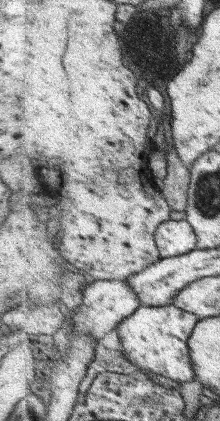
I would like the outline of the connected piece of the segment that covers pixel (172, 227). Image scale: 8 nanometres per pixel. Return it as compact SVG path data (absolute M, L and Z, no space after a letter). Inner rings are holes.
M170 219L159 226L159 230L156 231L156 242L161 257L174 257L196 249L198 236L187 219Z

